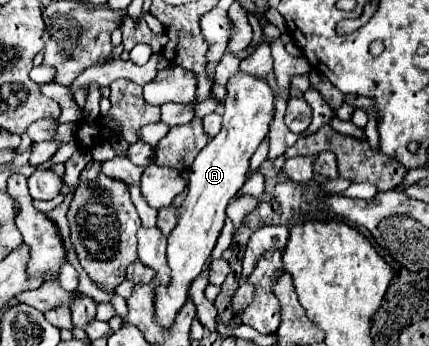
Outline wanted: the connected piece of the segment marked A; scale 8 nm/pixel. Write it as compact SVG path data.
M236 73L228 85L228 99L224 103L224 115L222 115L222 129L210 141L200 155L194 159L188 183L190 193L184 199L182 207L178 209L178 225L168 237L168 251L166 259L172 269L172 281L166 287L156 289L156 319L162 327L172 325L178 309L184 305L188 297L188 285L204 271L206 259L210 257L216 239L224 227L226 221L226 207L232 197L242 189L250 157L258 149L258 145L264 141L270 129L270 121L274 117L274 95L266 81L260 81L258 77Z

